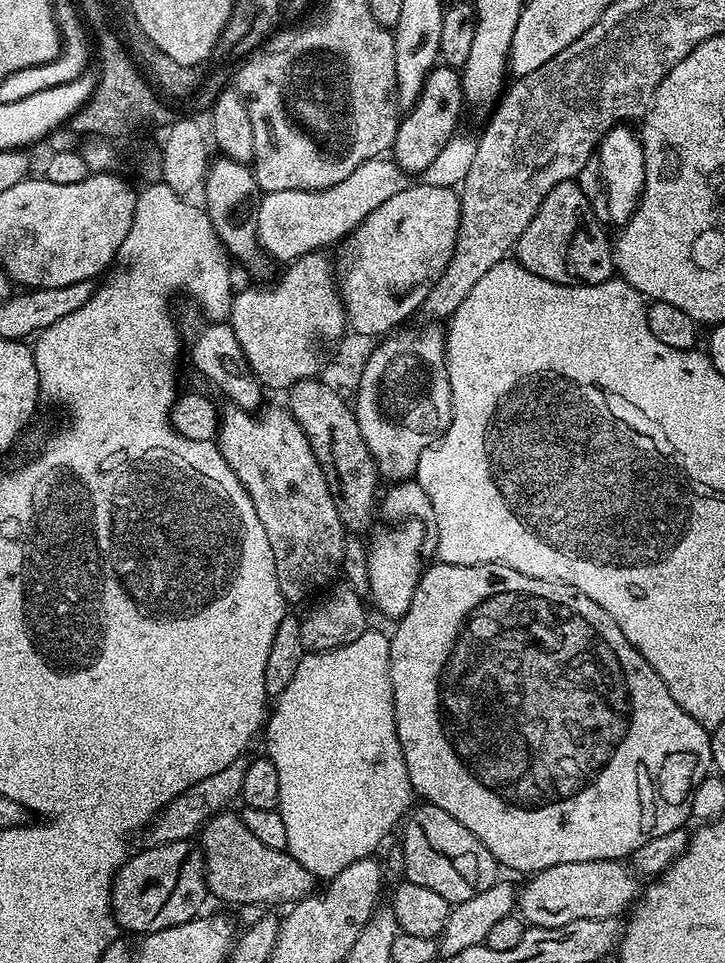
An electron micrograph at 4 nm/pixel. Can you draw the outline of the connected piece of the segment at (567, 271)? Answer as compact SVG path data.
M576 180L558 182L542 198L542 204L530 218L530 226L522 230L514 249L515 259L530 274L559 284L601 284L613 279L613 241L605 225L595 216L586 195L582 194Z

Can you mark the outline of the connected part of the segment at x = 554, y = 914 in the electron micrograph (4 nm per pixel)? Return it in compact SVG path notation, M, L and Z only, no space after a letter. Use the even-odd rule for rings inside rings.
M619 860L566 862L531 873L525 879L528 881L524 888L522 884L519 889L516 908L525 925L533 928L566 926L566 922L578 922L582 918L610 920L619 917L619 912L623 913L637 899L642 884L636 879L637 873Z

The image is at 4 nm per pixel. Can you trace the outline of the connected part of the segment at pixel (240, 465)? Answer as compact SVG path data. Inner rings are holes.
M233 404L226 407L220 414L217 448L254 502L259 521L269 539L270 550L274 553L275 573L278 574L278 586L284 600L290 604L300 602L314 590L327 587L335 574L337 576L339 573L344 561L346 529L338 517L325 472L314 456L300 423L288 409L272 408L264 414L257 414Z

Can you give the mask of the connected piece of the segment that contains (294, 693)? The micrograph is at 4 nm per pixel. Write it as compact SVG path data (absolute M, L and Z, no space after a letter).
M367 629L366 632L342 647L327 652L308 652L305 653L301 662L298 664L297 673L294 674L293 681L280 696L275 699L272 714L267 717L264 726L266 734L265 753L278 771L278 802L280 803L279 812L282 814L282 822L286 822L286 851L306 870L310 870L313 878L319 878L327 882L333 876L342 874L346 866L350 866L359 860L367 860L373 855L372 852L388 835L392 832L392 827L403 821L409 815L410 809L414 804L414 793L412 783L409 780L409 772L406 770L406 762L402 746L398 742L396 733L396 719L394 718L393 686L390 682L390 660L389 660L390 638L374 630Z

